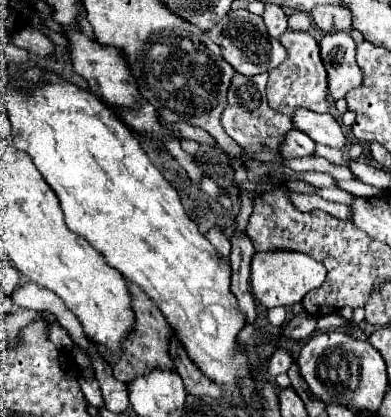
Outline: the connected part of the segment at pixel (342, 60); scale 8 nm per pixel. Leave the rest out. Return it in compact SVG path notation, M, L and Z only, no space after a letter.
M346 31L322 37L320 57L328 73L328 93L334 101L362 83L362 71L356 65L356 43Z

